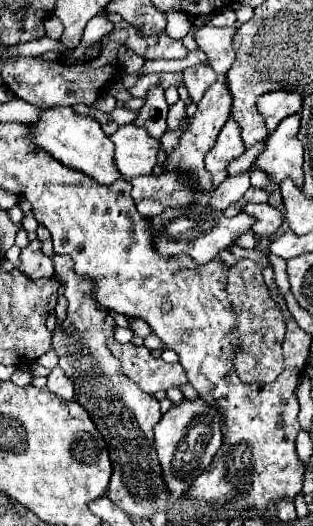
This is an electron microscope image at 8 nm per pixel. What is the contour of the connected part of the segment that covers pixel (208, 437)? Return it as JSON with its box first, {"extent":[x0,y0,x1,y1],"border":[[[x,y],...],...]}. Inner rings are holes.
{"extent":[154,398,222,506],"border":[[[198,398],[196,402],[184,400],[180,406],[172,406],[154,426],[154,446],[162,468],[162,480],[168,488],[168,502],[172,506],[176,506],[184,498],[194,478],[198,478],[200,472],[208,468],[220,444],[222,444],[220,416],[202,398]]]}

